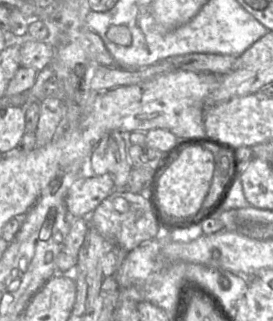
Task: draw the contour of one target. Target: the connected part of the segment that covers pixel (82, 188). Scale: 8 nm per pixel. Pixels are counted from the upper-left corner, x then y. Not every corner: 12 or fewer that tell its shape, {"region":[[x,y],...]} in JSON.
{"region":[[113,176],[79,177],[65,198],[74,218],[89,217],[115,189]]}

